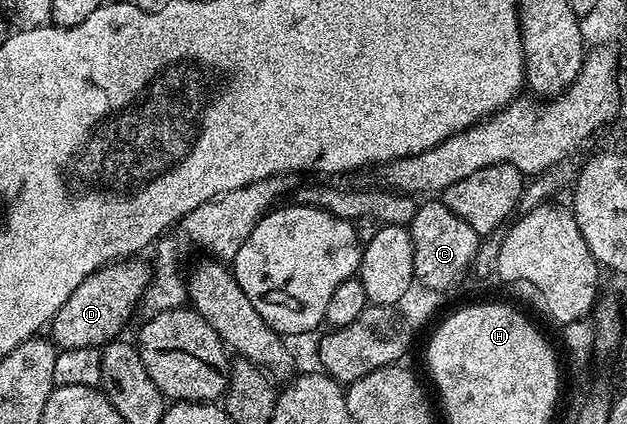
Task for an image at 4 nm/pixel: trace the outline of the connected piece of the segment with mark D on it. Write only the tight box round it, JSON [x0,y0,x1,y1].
[49,256,153,350]

